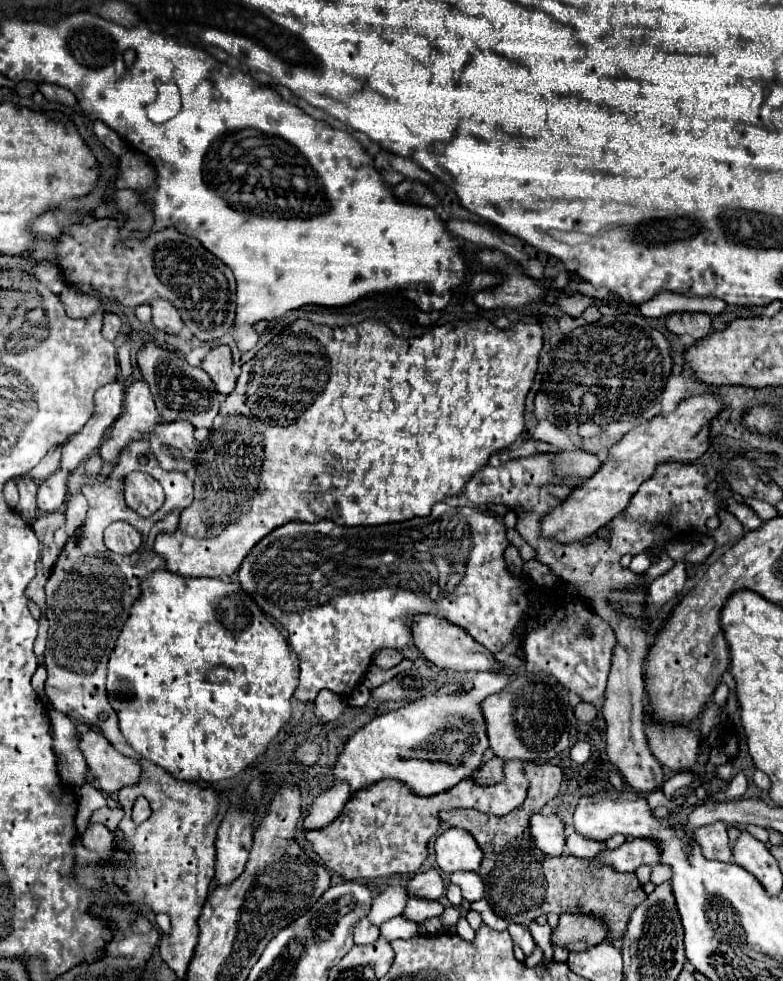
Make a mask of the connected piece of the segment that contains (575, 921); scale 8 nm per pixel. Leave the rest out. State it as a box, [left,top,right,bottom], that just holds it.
[552,914,608,950]

